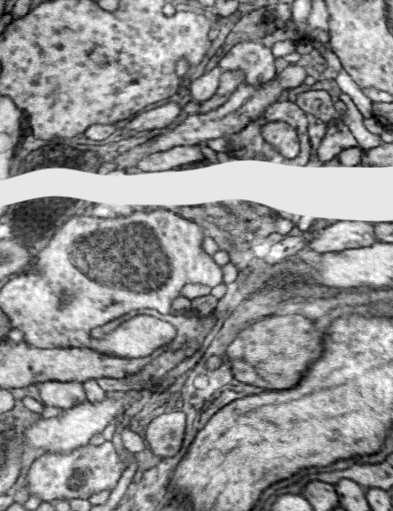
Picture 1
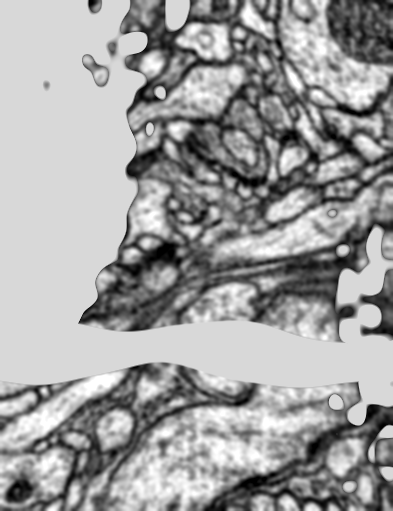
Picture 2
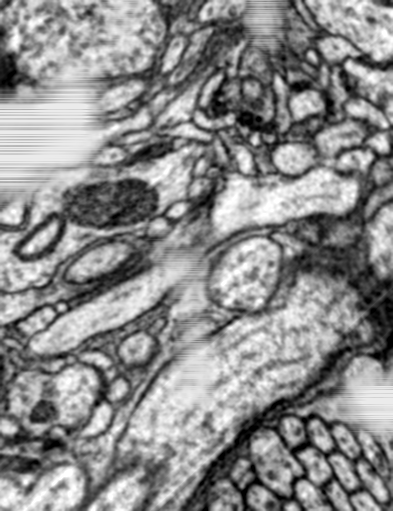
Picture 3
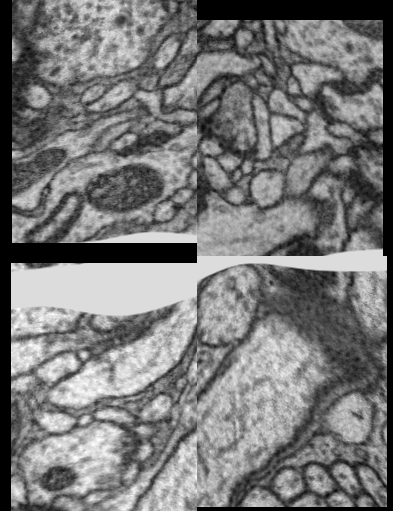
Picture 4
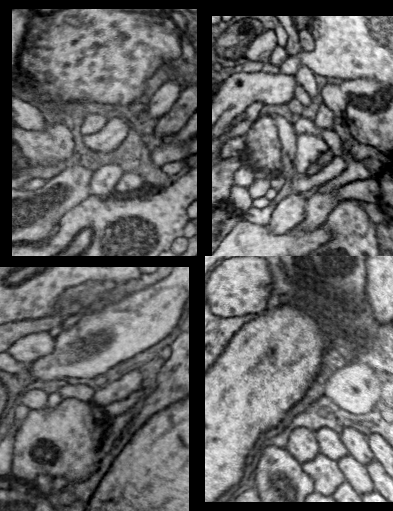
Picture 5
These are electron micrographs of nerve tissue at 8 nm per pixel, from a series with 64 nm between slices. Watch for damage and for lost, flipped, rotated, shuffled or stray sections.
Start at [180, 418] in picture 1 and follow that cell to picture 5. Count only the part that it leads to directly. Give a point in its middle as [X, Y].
[130, 382]

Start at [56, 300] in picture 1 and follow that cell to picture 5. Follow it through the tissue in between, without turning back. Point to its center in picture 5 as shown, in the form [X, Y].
[127, 236]

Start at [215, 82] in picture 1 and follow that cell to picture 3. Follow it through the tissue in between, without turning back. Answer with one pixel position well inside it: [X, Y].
[177, 45]

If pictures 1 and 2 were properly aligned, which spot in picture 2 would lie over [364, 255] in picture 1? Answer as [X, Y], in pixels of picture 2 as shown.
[318, 214]

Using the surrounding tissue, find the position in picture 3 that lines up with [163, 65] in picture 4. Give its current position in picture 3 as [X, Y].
[164, 75]

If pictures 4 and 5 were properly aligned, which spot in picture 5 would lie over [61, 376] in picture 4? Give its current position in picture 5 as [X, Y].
[30, 357]

